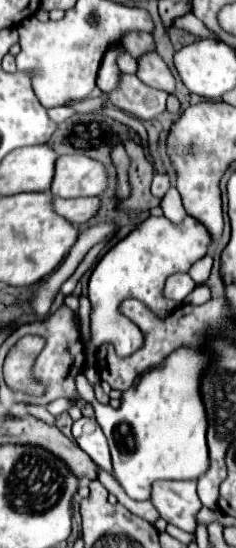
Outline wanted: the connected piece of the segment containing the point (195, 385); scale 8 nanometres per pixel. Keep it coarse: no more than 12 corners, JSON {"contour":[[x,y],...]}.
{"contour":[[179,348],[101,407],[113,475],[131,499],[209,469],[199,377],[211,355]]}

